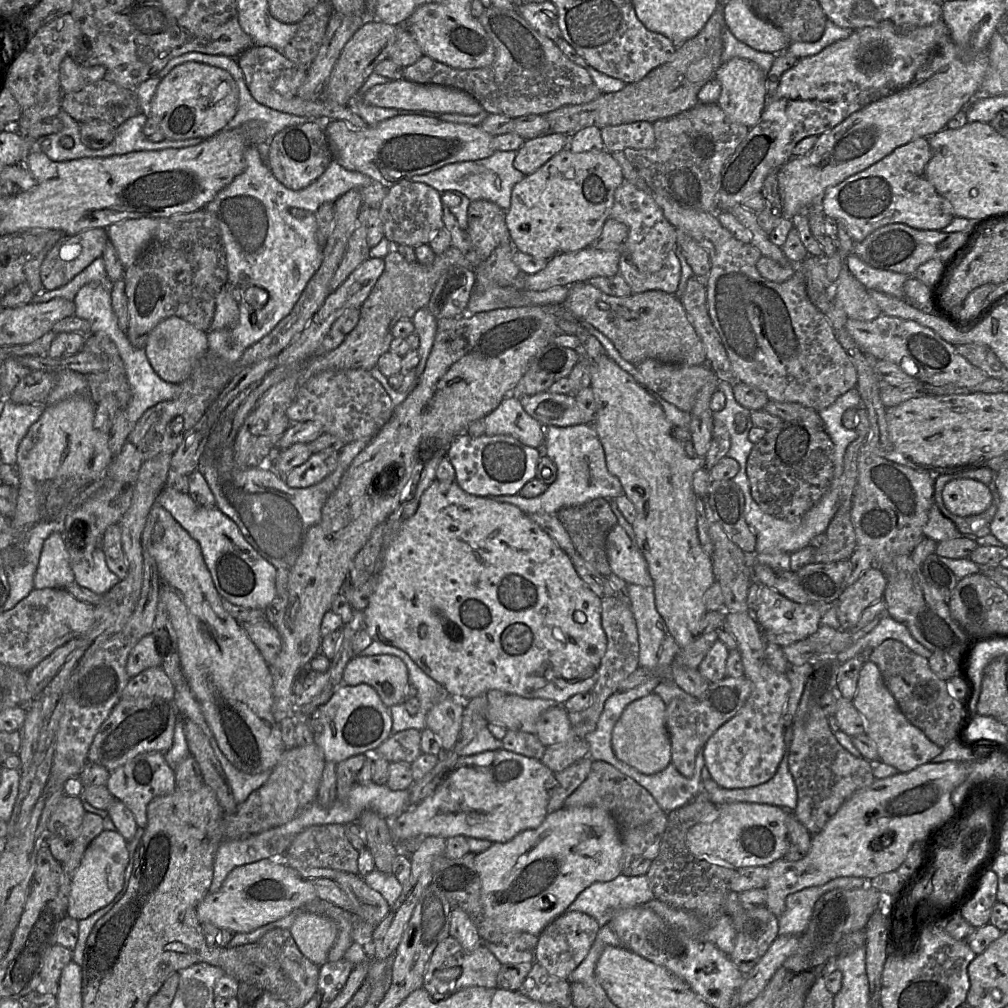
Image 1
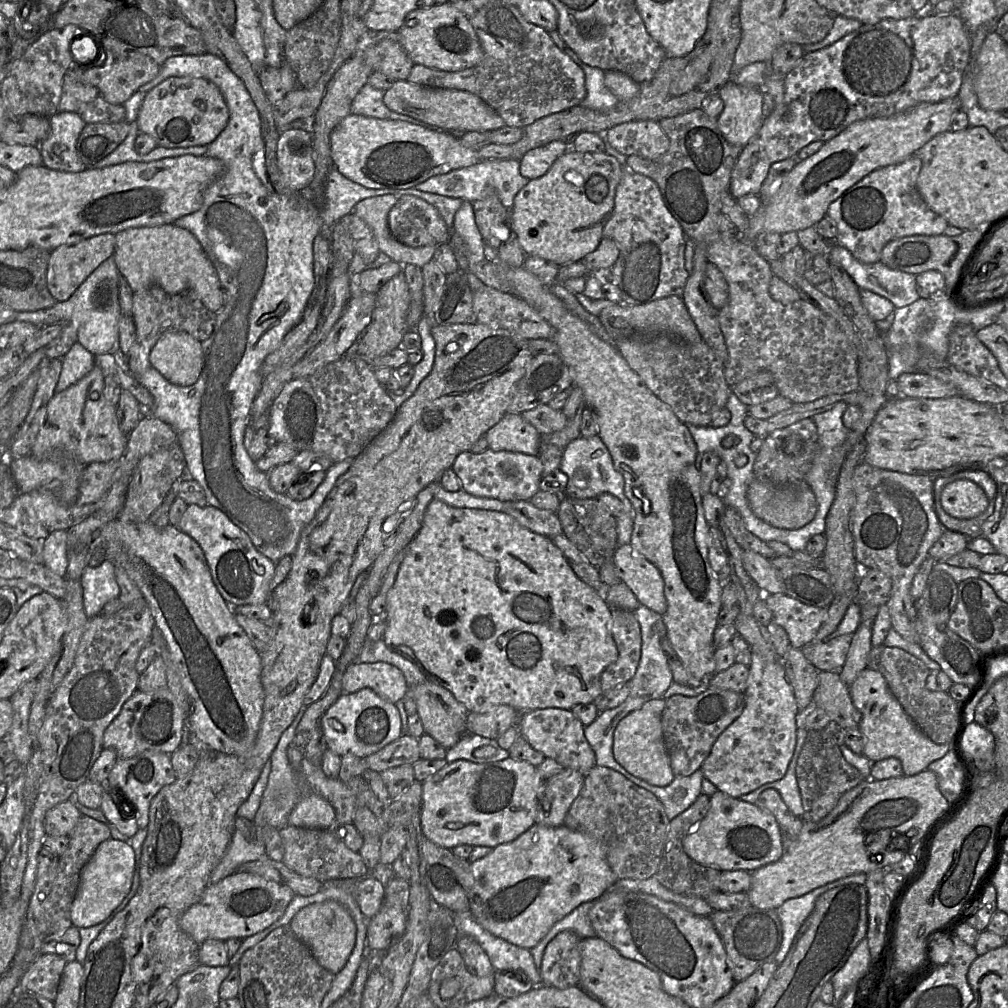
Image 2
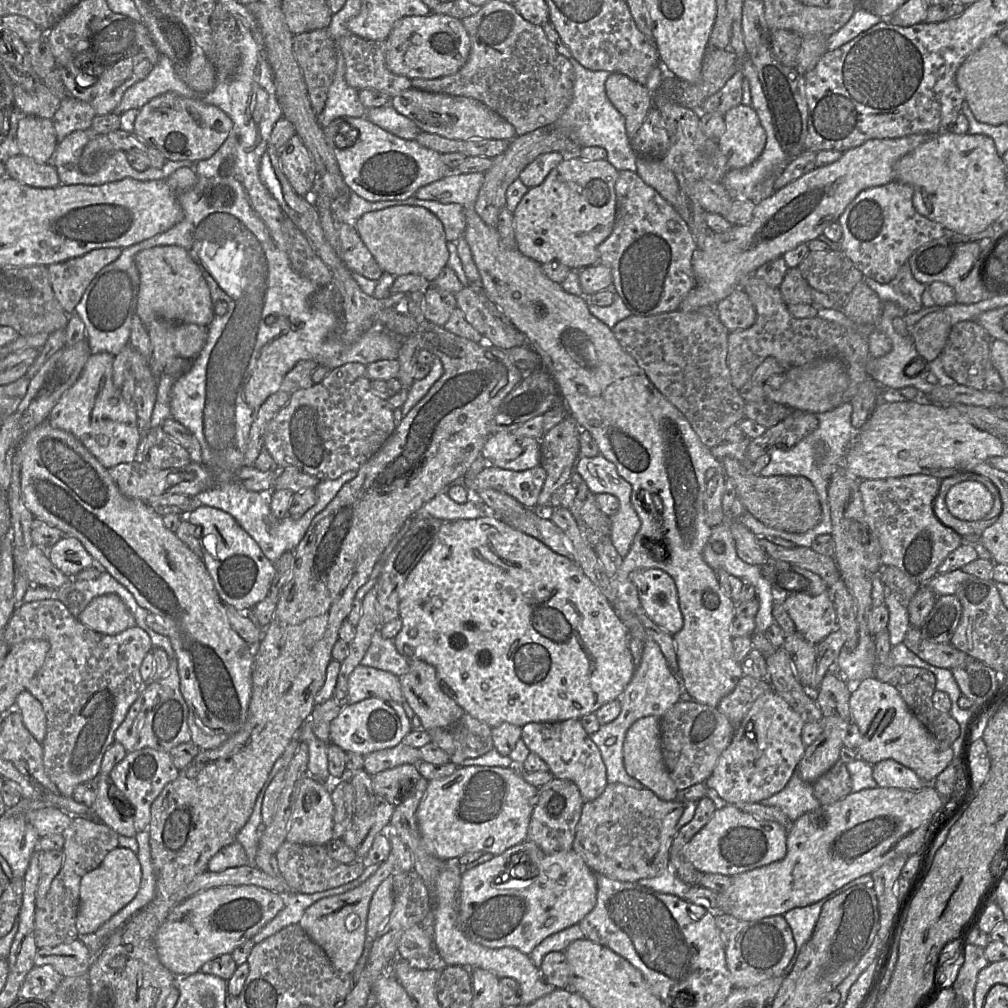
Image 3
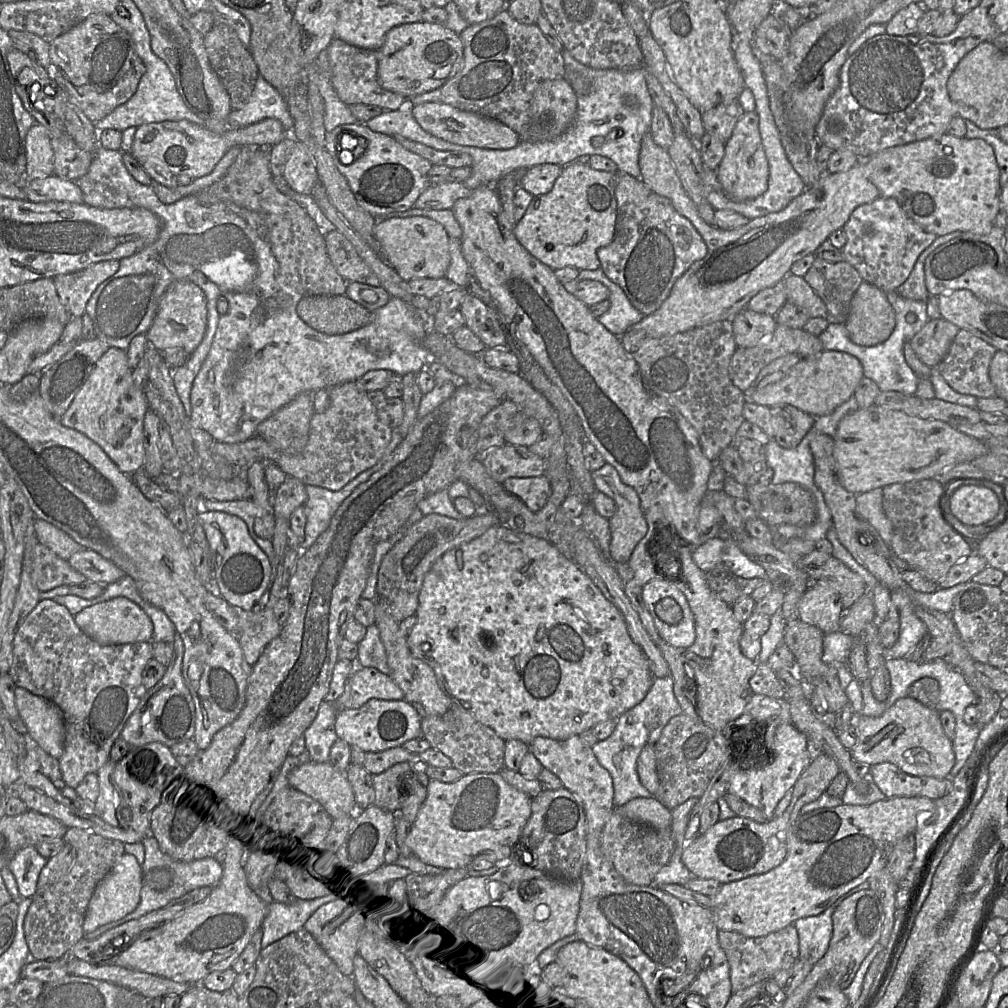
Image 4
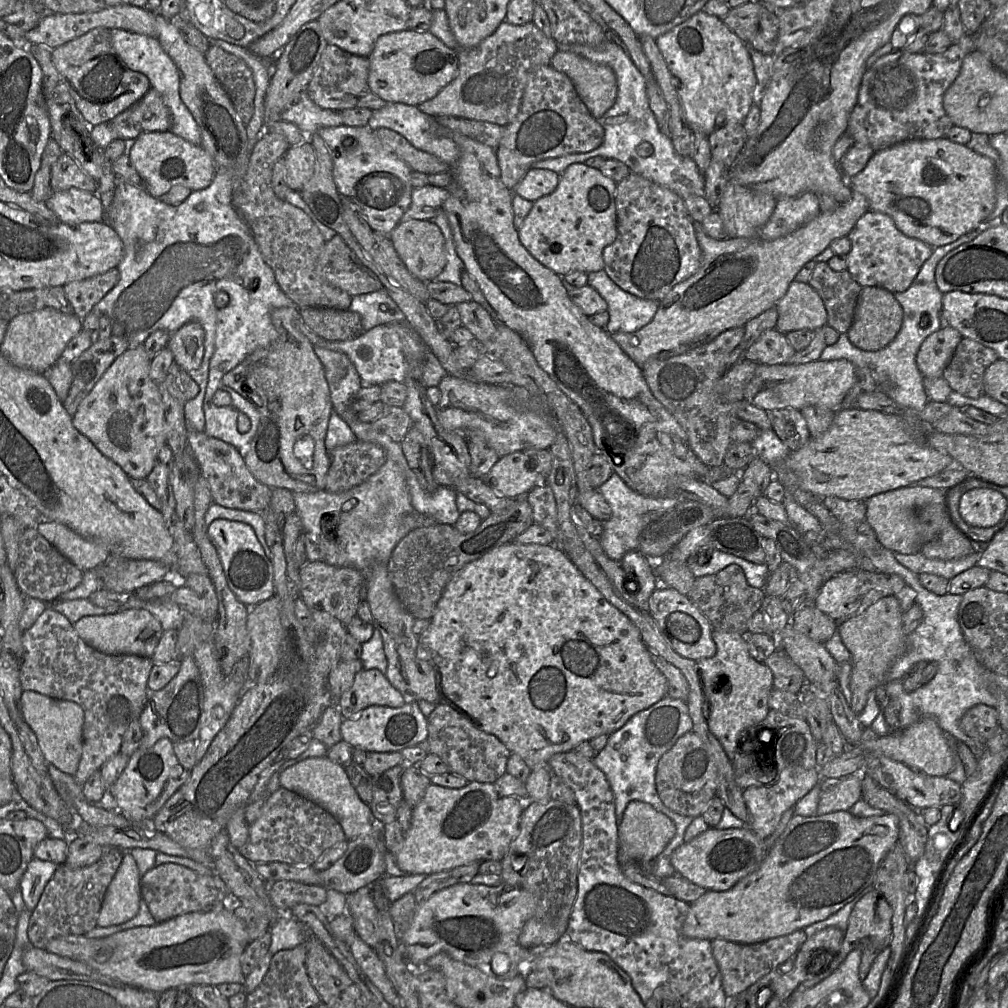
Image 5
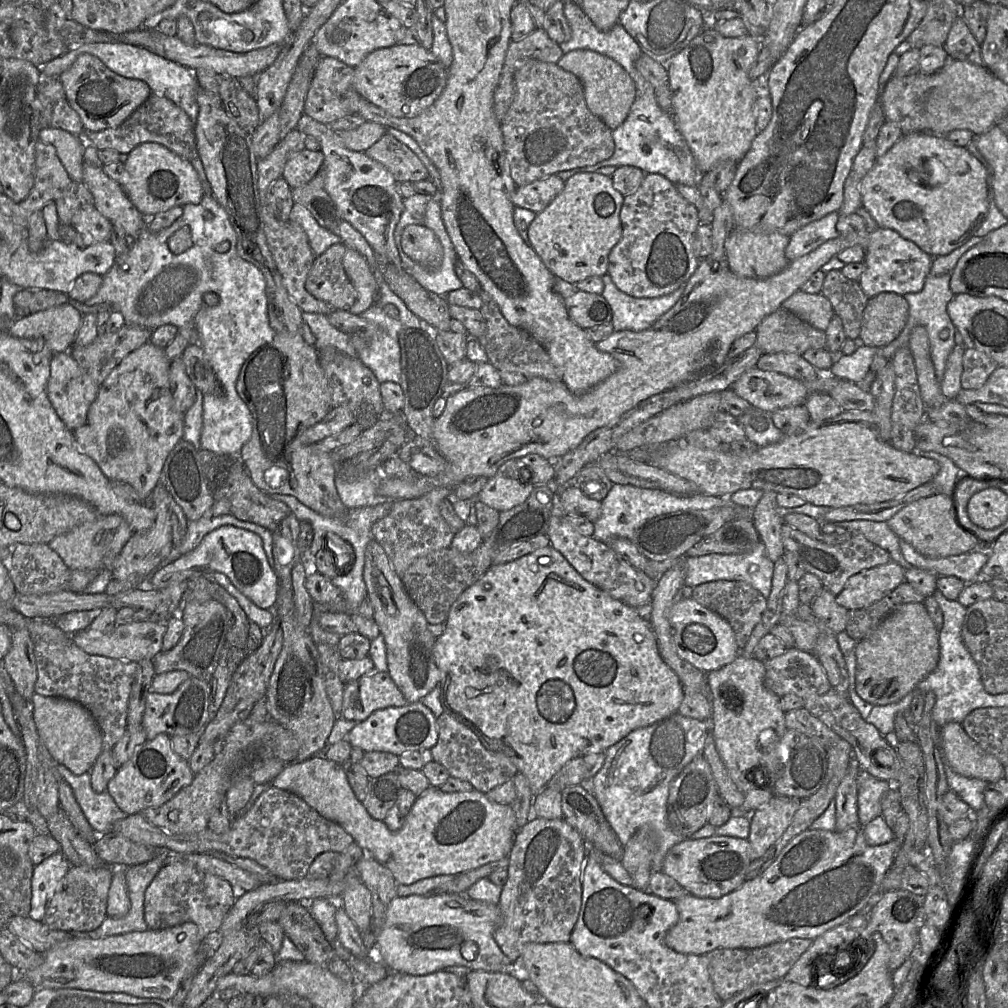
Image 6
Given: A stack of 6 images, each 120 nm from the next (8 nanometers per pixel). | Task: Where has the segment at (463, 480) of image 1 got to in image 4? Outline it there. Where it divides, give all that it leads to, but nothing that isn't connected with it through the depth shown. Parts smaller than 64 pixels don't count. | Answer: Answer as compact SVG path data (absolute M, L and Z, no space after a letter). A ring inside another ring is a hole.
M545 474L538 477L508 478L502 487L517 496L533 513L544 507L551 493L550 482Z

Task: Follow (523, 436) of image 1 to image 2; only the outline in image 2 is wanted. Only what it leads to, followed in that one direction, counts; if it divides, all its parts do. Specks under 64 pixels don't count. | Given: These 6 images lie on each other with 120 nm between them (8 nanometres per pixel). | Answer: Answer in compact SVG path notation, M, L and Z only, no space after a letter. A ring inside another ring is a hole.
M509 413L490 428L485 438L493 451L520 452L539 456L540 436L537 429L521 414Z

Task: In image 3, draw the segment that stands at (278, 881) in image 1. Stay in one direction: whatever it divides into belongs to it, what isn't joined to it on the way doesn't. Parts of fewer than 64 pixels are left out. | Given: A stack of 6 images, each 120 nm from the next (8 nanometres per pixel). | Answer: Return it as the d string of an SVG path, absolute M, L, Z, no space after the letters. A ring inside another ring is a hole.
M225 885L201 891L175 906L155 935L160 962L176 977L194 974L208 961L222 955L232 954L235 948L259 932L284 908L282 896L256 885Z

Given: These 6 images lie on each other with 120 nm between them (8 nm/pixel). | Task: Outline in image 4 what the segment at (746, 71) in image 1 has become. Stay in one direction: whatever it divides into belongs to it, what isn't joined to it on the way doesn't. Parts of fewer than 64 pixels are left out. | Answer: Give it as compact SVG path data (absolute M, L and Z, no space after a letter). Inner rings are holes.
M755 111L745 112L737 121L731 137L725 143L724 151L717 177L725 193L738 202L764 194L768 188L769 165L759 131L759 117Z

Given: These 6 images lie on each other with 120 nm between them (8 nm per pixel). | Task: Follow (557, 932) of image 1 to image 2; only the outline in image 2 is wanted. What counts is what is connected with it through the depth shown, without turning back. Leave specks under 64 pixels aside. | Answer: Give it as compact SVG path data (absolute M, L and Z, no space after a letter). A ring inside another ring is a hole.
M566 930L547 944L540 967L544 985L563 989L579 984L581 940L574 932Z

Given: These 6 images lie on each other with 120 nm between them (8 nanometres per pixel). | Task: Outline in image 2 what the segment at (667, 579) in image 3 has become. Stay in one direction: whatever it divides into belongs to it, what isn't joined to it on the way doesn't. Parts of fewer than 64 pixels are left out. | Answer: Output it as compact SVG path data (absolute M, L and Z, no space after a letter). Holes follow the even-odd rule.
M631 544L617 546L612 562L617 575L638 601L663 616L667 610L667 600L664 594L664 580L658 567L636 551Z

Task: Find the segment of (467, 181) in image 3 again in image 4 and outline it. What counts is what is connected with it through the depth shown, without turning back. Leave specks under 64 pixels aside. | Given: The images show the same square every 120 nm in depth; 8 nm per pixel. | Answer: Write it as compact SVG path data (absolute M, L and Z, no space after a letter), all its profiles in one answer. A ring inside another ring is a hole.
M461 182L429 185L419 195L413 208L427 210L451 209L458 199L468 196L471 191Z

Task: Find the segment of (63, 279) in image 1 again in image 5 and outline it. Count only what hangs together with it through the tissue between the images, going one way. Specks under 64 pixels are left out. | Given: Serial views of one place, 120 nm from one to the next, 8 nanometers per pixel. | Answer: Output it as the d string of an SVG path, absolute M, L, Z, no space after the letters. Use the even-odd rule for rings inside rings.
M114 267L105 273L65 284L63 289L72 305L73 314L84 318L116 285L118 279L119 271Z

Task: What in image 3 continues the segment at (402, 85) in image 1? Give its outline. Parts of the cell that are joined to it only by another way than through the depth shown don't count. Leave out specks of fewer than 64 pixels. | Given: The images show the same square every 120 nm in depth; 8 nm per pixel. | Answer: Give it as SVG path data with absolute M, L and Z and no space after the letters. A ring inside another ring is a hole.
M410 87L390 99L398 113L412 120L423 132L437 134L452 140L474 138L513 140L517 135L514 127L483 103L463 96L431 93Z

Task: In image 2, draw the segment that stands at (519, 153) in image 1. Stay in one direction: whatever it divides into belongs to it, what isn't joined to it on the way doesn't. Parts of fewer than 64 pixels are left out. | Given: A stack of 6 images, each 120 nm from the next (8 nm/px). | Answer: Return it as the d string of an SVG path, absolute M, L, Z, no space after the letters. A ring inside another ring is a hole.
M553 141L528 151L519 160L520 174L528 180L543 176L554 161L569 150L567 143Z

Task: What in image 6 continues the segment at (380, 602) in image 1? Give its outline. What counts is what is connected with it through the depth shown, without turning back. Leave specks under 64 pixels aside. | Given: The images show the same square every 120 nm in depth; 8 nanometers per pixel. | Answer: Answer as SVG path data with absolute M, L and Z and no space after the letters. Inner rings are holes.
M551 545L539 548L534 552L527 554L519 559L514 561L499 564L491 565L484 575L477 580L472 586L467 588L453 603L449 610L447 620L444 623L445 629L441 636L436 638L434 646L434 658L436 665L439 668L440 680L439 687L441 690L440 701L444 712L448 713L454 717L459 722L468 726L480 739L485 748L492 751L500 751L510 758L513 764L516 766L518 772L522 773L528 780L529 786L532 792L532 800L538 795L545 787L547 787L551 778L572 758L575 757L584 757L587 754L591 753L602 753L619 742L621 739L626 737L630 732L638 729L652 725L658 721L666 719L671 715L678 713L680 705L684 698L683 686L675 674L675 672L663 661L658 650L657 639L654 631L648 621L647 616L644 614L644 611L634 609L620 600L612 598L609 594L597 588L595 585L591 584L585 580L563 557L563 555L554 549Z

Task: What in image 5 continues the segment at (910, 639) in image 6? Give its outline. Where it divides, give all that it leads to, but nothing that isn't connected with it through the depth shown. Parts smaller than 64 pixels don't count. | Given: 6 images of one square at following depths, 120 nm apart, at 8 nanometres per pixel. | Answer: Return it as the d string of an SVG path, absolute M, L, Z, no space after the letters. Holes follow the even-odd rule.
M888 596L879 599L859 615L848 617L838 623L841 639L851 653L852 699L849 706L856 715L866 706L868 693L878 686L885 685L887 671L905 650L907 635L902 629L903 613L896 596Z

